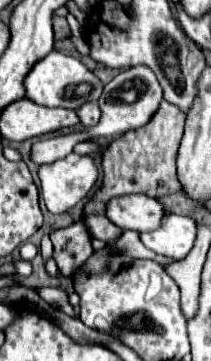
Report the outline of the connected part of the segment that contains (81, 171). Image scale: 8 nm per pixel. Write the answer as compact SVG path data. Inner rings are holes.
M68 154L62 160L40 166L40 194L54 214L76 206L94 186L98 168L90 156Z

